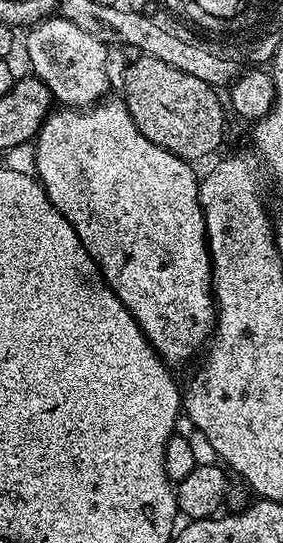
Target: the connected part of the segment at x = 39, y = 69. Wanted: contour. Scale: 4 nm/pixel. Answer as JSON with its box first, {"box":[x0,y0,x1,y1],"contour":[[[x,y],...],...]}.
{"box":[22,16,109,108],"contour":[[[49,16],[37,22],[22,38],[22,50],[28,53],[31,73],[48,86],[53,99],[64,108],[95,106],[109,93],[109,47],[97,36],[90,36],[70,20],[61,16]]]}

